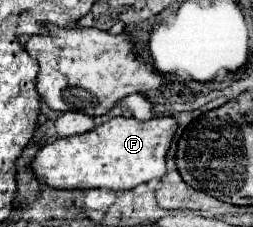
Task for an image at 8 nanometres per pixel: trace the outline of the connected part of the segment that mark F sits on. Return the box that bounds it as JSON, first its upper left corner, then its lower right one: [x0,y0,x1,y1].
[31,117,177,189]

